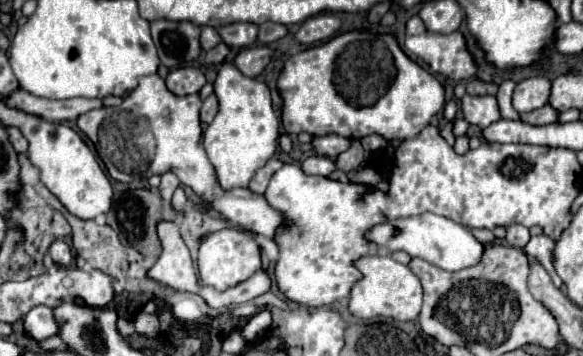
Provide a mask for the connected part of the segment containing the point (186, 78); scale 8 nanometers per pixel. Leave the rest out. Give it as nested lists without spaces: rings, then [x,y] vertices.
[[[181,67],[181,69],[173,69],[169,71],[167,79],[167,89],[173,93],[173,95],[191,95],[191,93],[199,93],[199,89],[205,85],[205,77],[199,69],[193,69],[193,67]]]

